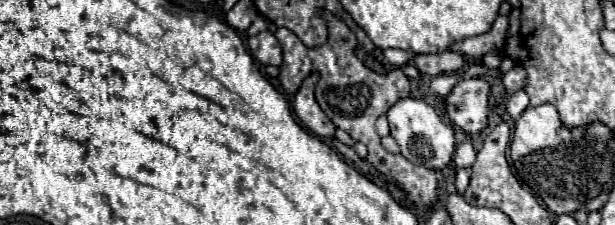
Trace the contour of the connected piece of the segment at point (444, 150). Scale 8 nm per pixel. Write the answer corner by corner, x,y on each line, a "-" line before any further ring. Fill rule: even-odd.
400,99
392,109
388,111
388,123
390,123
390,135
398,141
400,153
412,161
412,163
422,163
430,169
444,169
454,153
456,141
454,141
454,131
452,125
442,123
438,113
434,111
432,105
428,105
422,99

